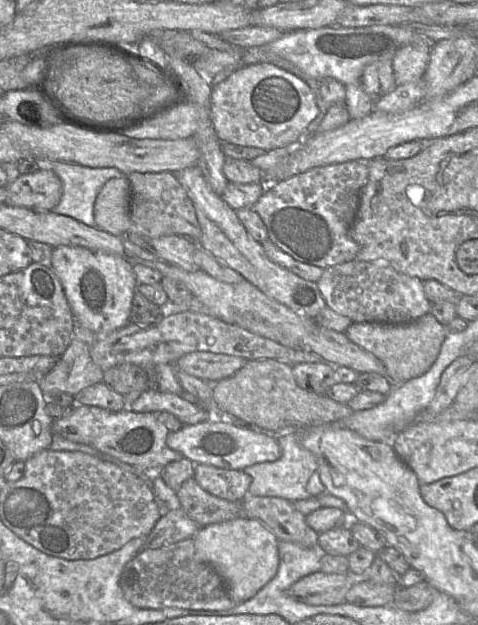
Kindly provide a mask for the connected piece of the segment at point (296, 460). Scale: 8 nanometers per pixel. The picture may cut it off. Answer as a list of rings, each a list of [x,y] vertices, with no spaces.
[[[304,428],[278,433],[281,457],[274,462],[257,463],[245,467],[243,471],[251,476],[252,482],[248,495],[261,497],[280,497],[290,502],[311,497],[306,486],[311,475],[317,470],[318,463],[314,454],[302,446],[300,435]]]

